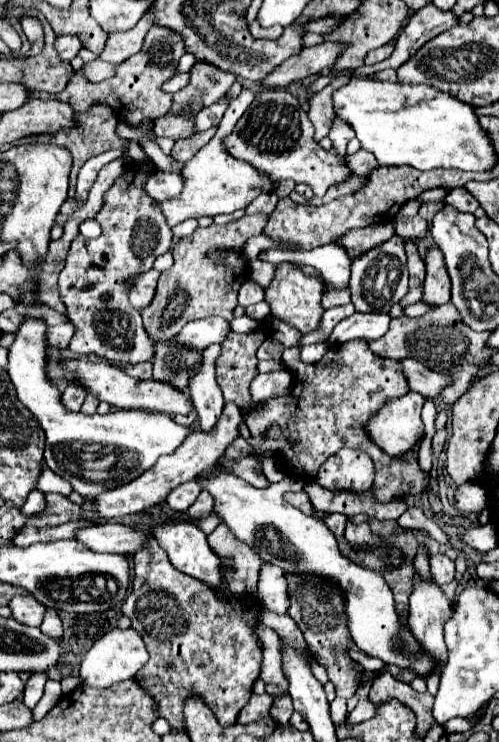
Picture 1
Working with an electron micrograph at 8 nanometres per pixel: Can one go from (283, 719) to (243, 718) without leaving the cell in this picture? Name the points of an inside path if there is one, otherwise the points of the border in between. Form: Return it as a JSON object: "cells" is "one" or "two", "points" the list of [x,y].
{"cells":"two","points":[[266,693],[270,694],[274,698],[274,704],[272,705],[272,708],[270,710],[270,717]]}

